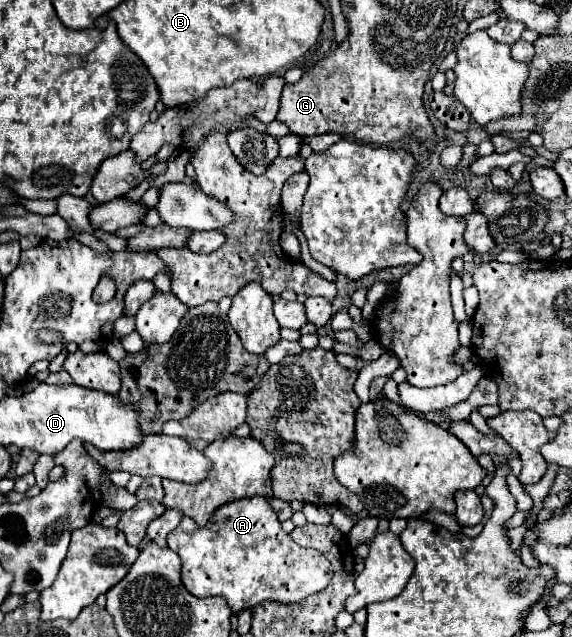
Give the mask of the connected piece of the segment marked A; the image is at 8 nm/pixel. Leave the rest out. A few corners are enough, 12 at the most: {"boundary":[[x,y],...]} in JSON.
{"boundary":[[267,498],[183,518],[167,546],[197,598],[235,614],[301,602],[331,562]]}

